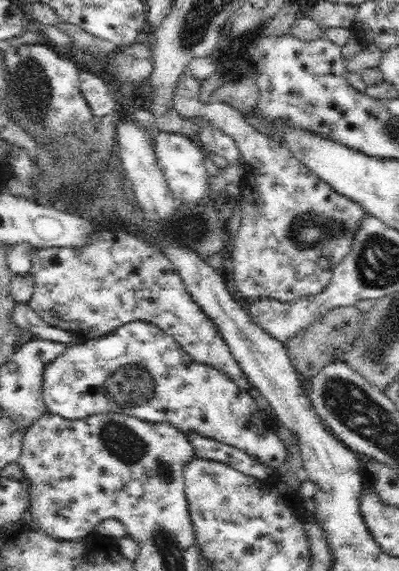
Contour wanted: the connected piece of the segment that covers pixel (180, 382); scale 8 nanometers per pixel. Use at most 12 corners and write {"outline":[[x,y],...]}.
{"outline":[[135,320],[44,367],[48,412],[288,452],[247,390]]}

